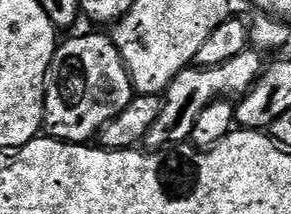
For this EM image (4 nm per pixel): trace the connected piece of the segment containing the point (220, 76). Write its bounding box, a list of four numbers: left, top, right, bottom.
[144,50,264,150]

